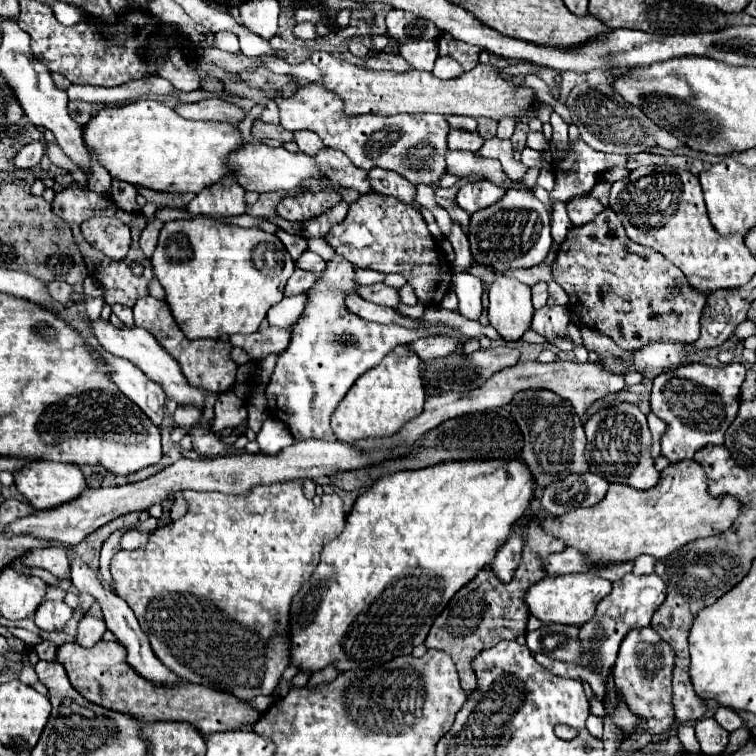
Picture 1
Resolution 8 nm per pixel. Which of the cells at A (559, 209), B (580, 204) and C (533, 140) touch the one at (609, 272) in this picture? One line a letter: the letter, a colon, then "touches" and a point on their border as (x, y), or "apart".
A: touches (567, 235)
B: touches (591, 221)
C: apart

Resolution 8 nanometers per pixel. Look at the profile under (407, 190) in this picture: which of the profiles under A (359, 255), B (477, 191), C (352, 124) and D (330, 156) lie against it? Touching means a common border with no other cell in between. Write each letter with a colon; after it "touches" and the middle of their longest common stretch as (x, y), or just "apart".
A: touches (391, 196)
B: apart
C: touches (395, 172)
D: touches (369, 181)

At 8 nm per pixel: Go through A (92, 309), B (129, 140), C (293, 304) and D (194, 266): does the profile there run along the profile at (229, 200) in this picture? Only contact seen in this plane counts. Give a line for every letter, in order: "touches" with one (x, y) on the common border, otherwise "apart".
A: apart
B: touches (213, 183)
C: apart
D: touches (206, 215)

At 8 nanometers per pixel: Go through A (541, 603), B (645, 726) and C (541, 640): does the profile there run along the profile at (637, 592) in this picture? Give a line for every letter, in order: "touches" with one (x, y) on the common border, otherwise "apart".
A: touches (597, 605)
B: touches (619, 647)
C: touches (564, 660)

